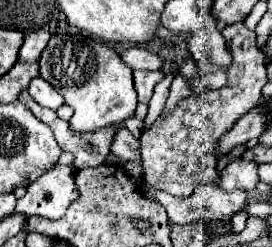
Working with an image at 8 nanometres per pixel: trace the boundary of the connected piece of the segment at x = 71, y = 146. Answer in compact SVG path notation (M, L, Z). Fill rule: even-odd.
M22 92L18 100L24 102L38 120L42 120L44 124L48 124L52 128L52 134L54 134L54 138L62 150L74 154L74 168L104 164L106 156L110 154L110 146L114 142L114 136L122 128L122 124L112 124L112 126L100 128L96 132L74 134L70 130L68 122L60 120L56 112L52 112L48 108L40 108L40 104L36 104L28 96L28 92Z

